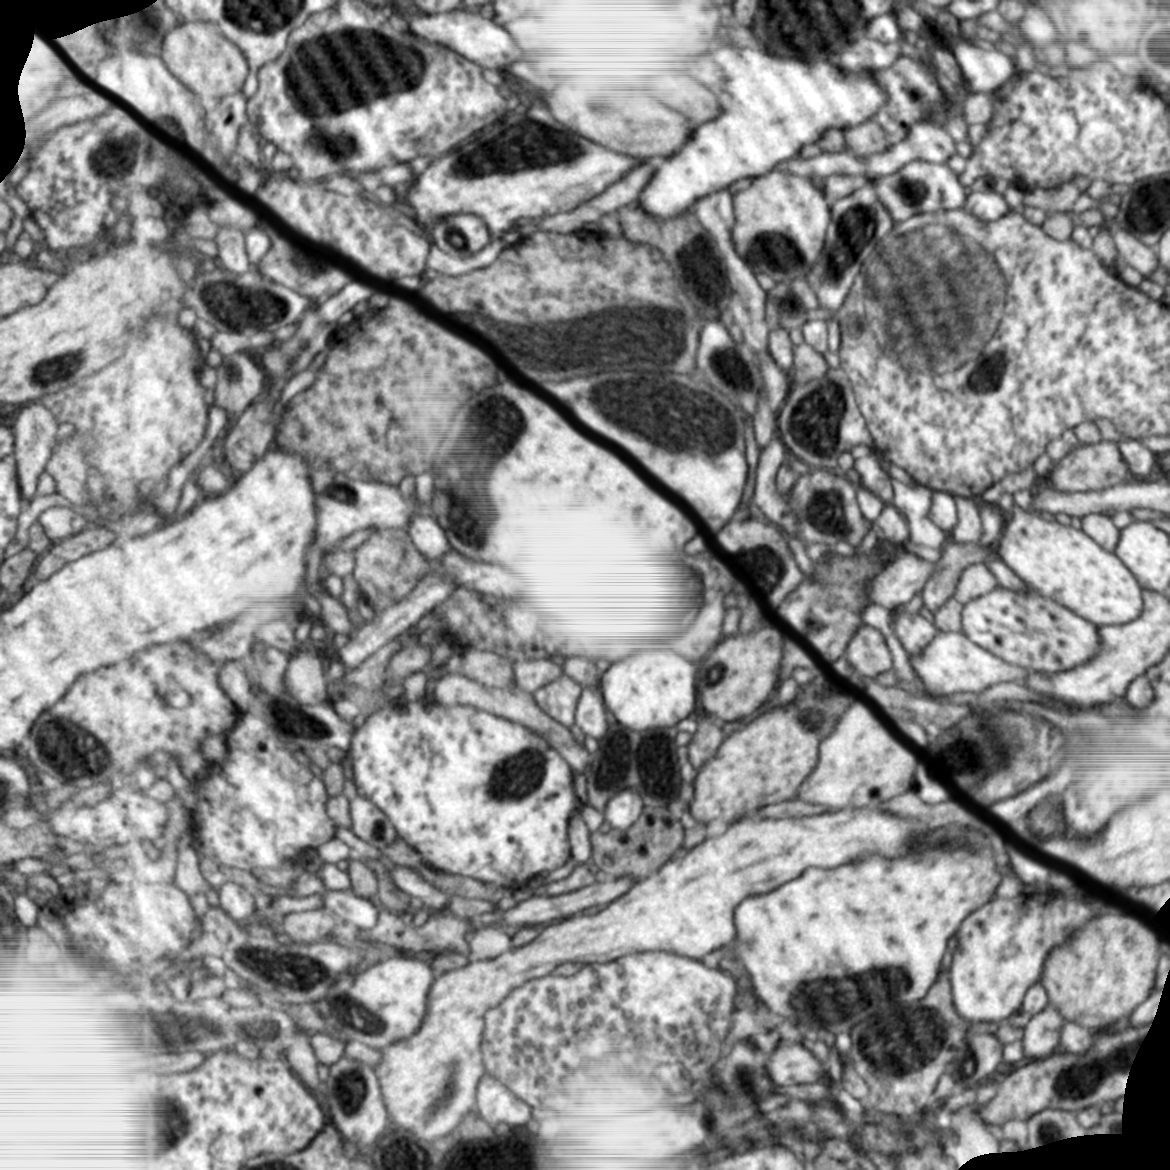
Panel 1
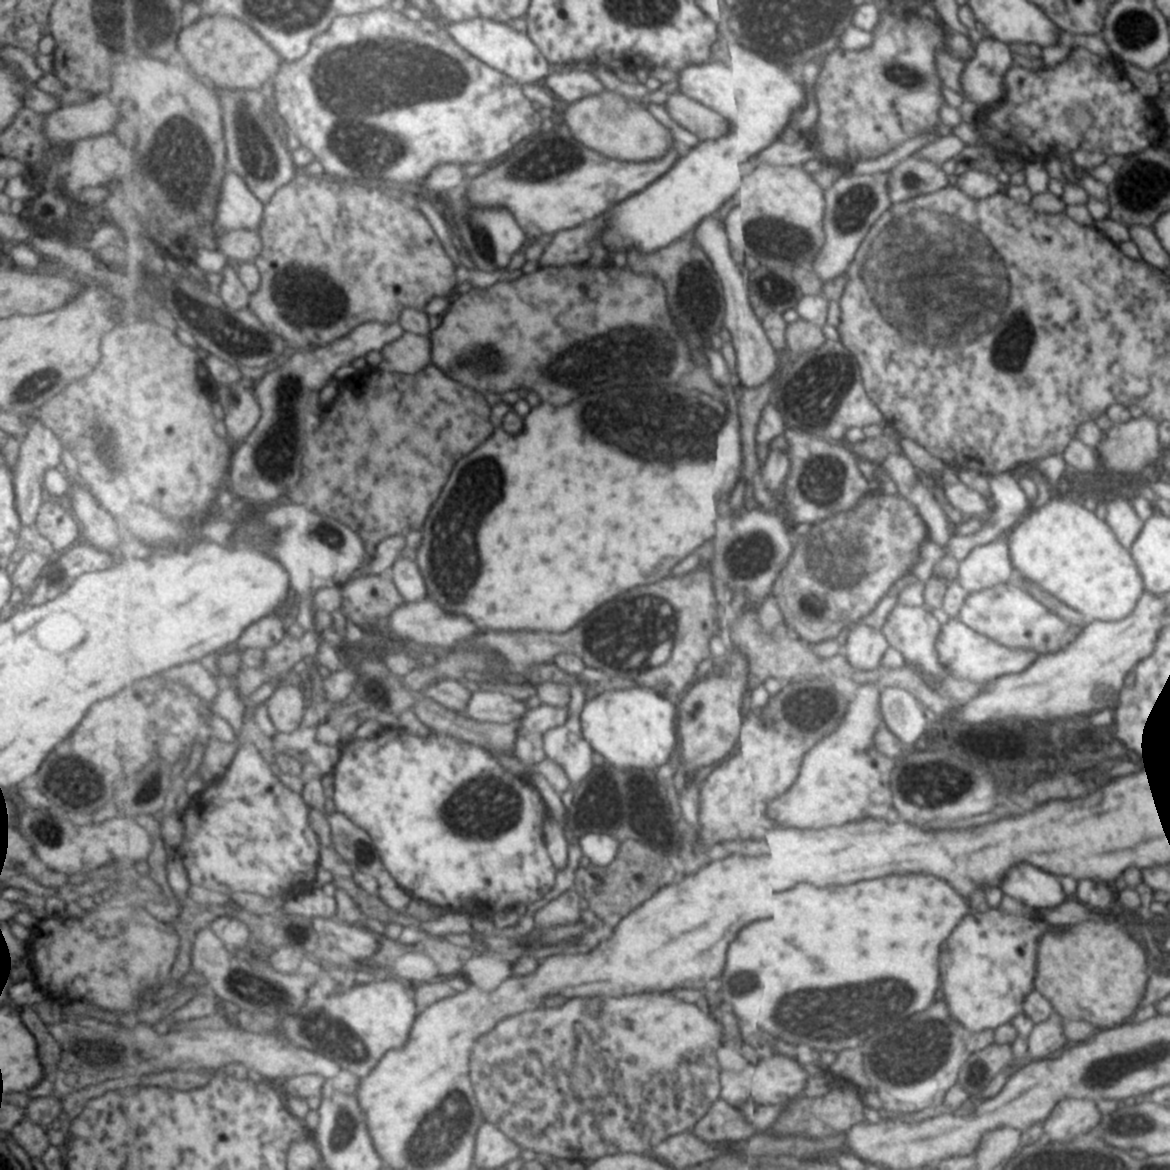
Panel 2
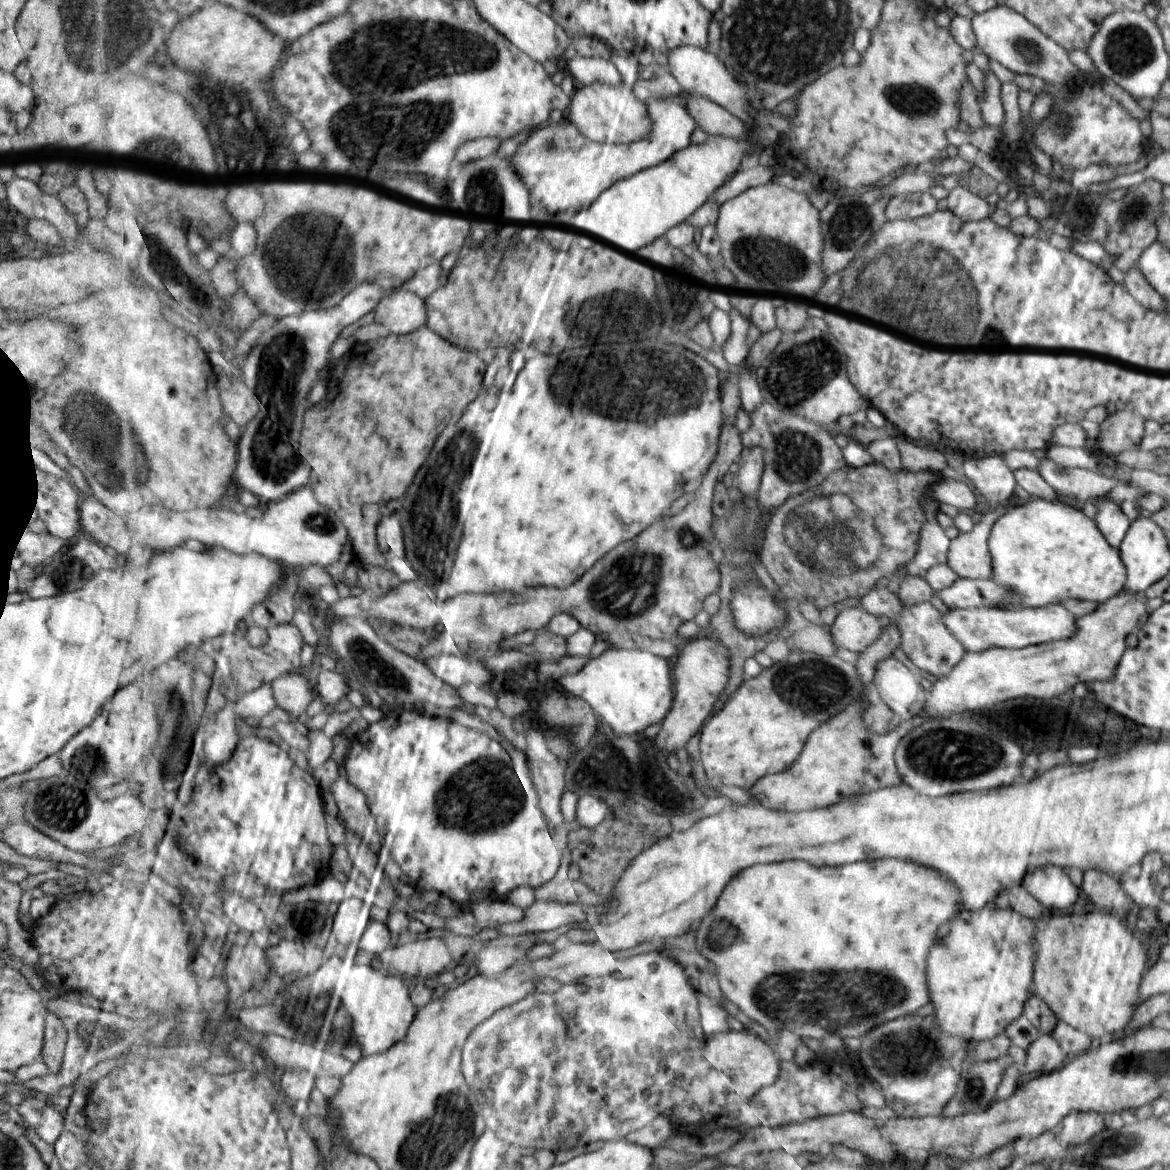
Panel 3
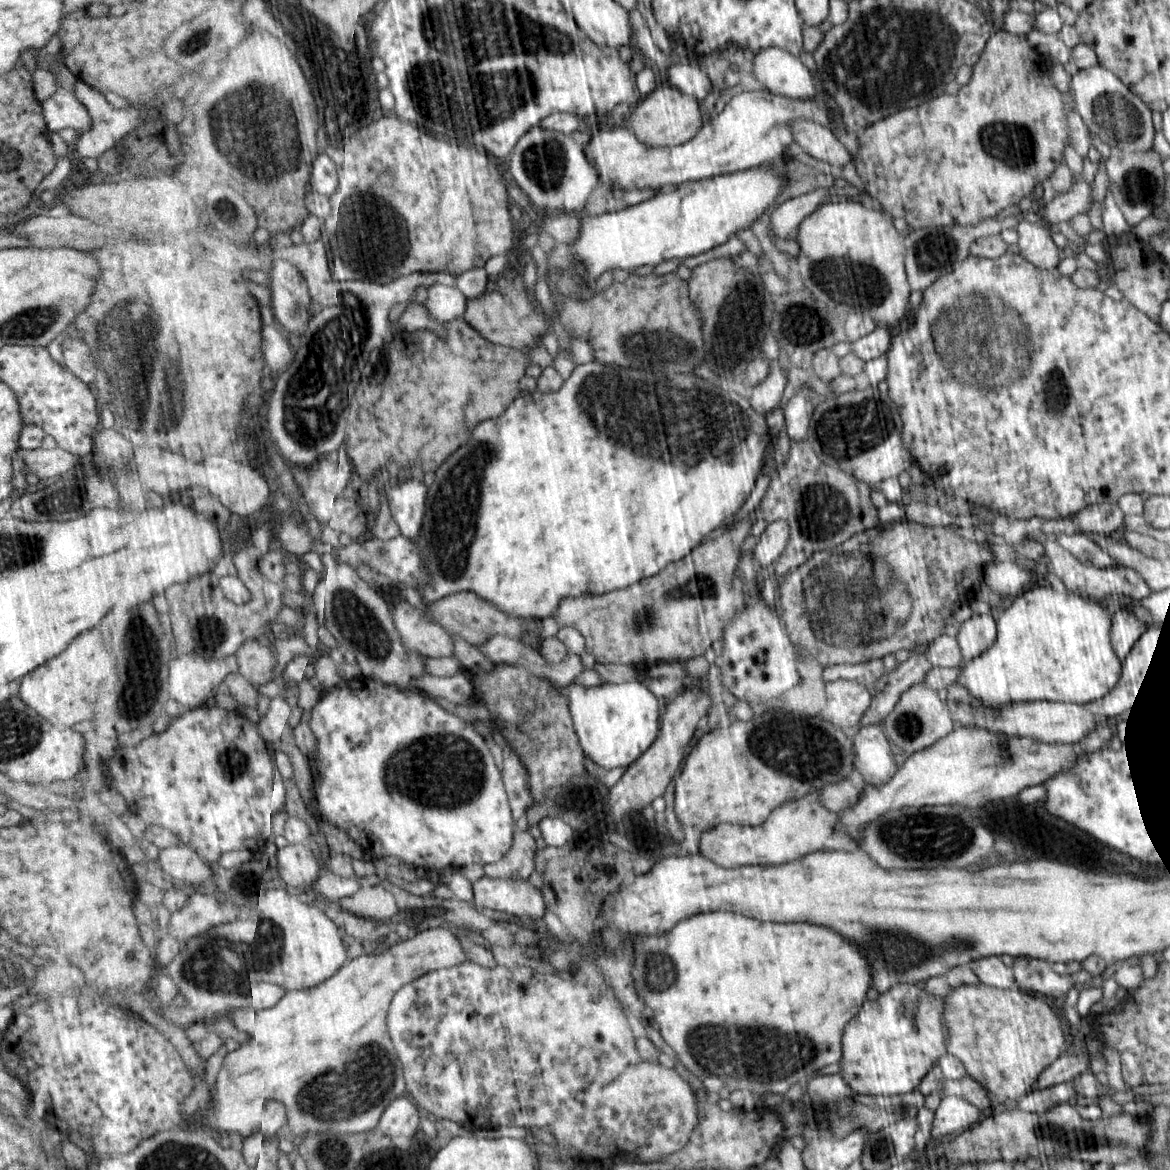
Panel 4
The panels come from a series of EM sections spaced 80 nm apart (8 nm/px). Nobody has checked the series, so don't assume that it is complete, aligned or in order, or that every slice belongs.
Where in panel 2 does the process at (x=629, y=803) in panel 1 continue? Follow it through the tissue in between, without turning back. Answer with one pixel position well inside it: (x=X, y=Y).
(x=602, y=849)

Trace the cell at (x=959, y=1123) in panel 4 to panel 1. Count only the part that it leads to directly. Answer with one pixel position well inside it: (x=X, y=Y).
(x=1042, y=1033)

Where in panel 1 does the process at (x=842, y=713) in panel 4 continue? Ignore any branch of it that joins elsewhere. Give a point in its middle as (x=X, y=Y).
(x=867, y=652)

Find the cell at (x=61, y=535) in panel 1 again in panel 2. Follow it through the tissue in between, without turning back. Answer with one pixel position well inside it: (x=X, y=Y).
(x=56, y=526)

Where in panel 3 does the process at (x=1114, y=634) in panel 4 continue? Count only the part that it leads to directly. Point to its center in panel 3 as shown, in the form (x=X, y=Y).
(x=1108, y=518)

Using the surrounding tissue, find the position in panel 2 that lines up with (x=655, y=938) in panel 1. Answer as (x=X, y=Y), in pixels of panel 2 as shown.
(x=647, y=976)

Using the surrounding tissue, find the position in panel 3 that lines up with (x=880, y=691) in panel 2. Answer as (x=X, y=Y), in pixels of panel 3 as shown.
(x=877, y=667)

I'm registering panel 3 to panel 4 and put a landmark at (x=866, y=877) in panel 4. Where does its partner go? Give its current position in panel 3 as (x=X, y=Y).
(x=914, y=804)

